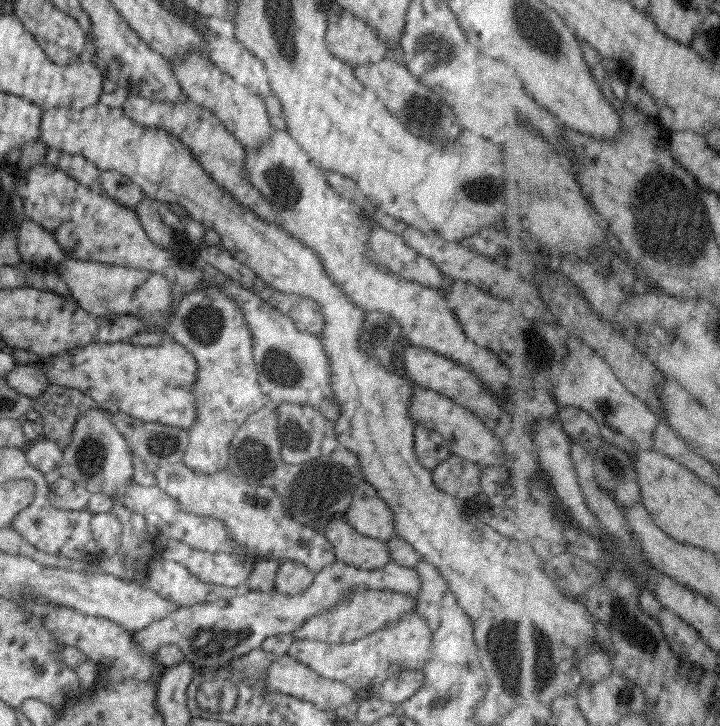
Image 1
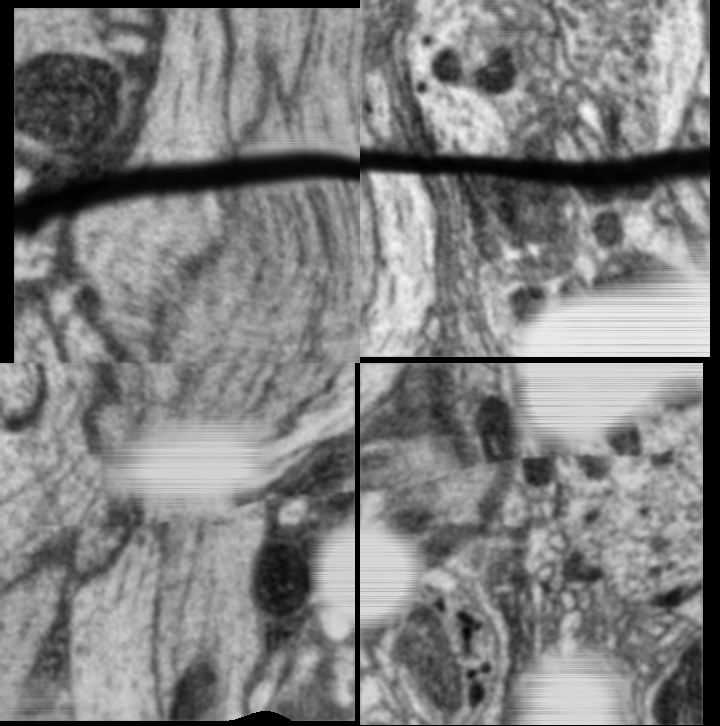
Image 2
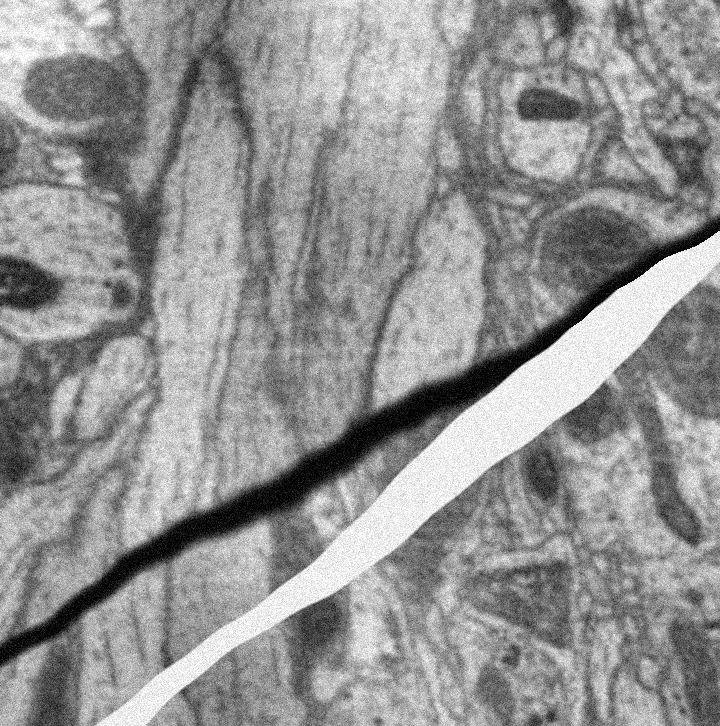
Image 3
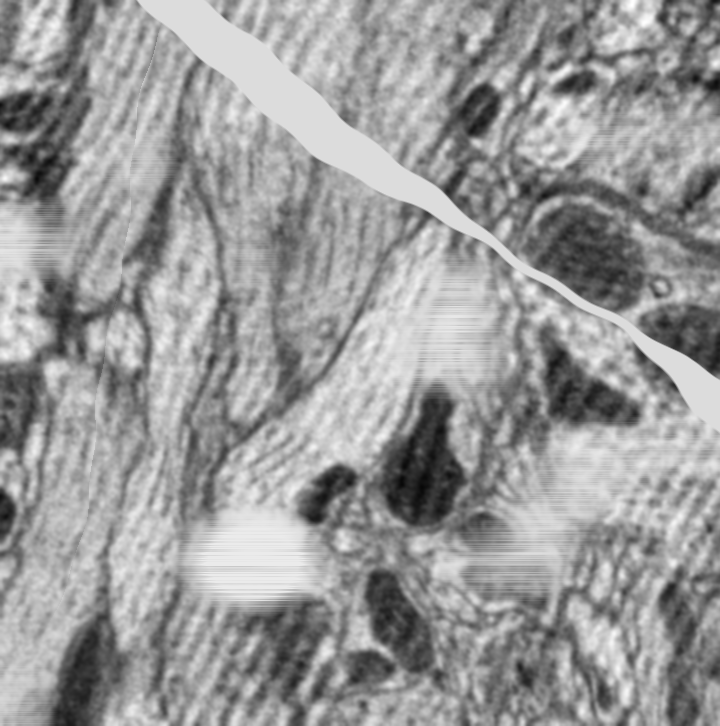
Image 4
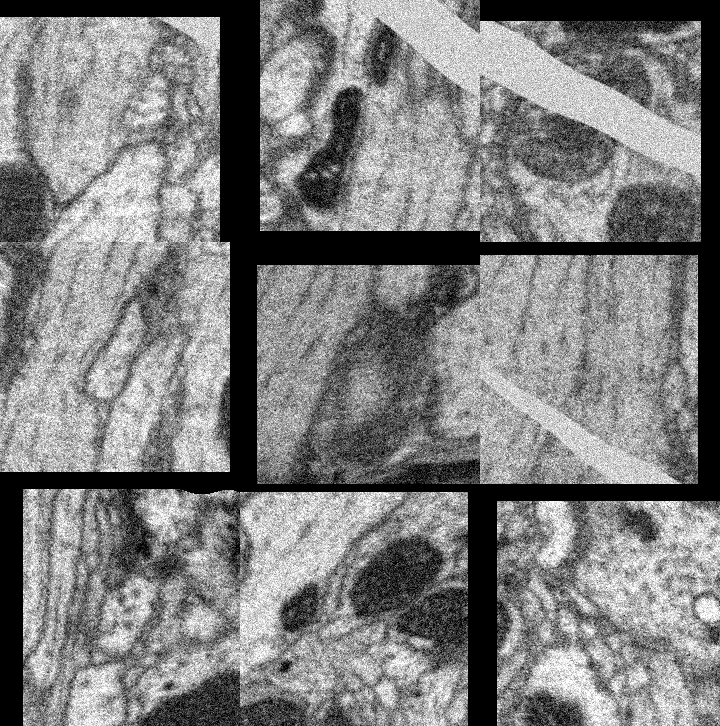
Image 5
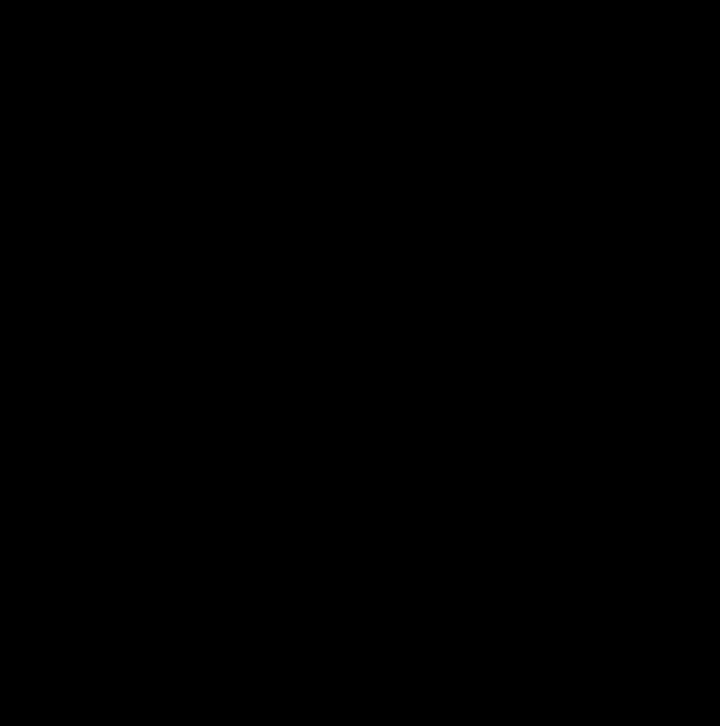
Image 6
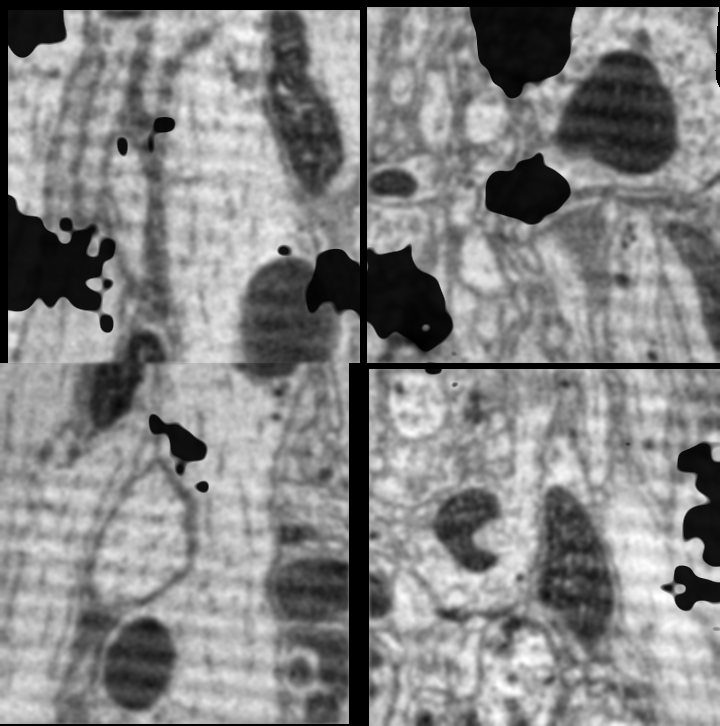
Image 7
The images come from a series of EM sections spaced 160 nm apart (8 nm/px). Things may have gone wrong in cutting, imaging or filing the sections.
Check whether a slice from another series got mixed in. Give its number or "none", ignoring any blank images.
1

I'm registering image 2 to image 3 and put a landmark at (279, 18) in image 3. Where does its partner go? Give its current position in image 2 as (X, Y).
(239, 25)

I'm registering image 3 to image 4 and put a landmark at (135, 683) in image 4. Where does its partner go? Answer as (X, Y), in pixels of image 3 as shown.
(121, 652)

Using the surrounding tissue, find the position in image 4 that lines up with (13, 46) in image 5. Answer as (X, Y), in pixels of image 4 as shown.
(263, 193)

